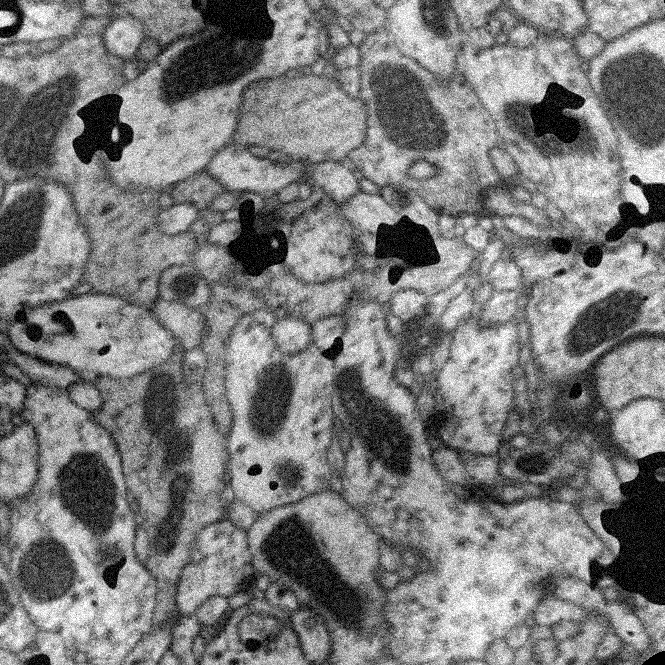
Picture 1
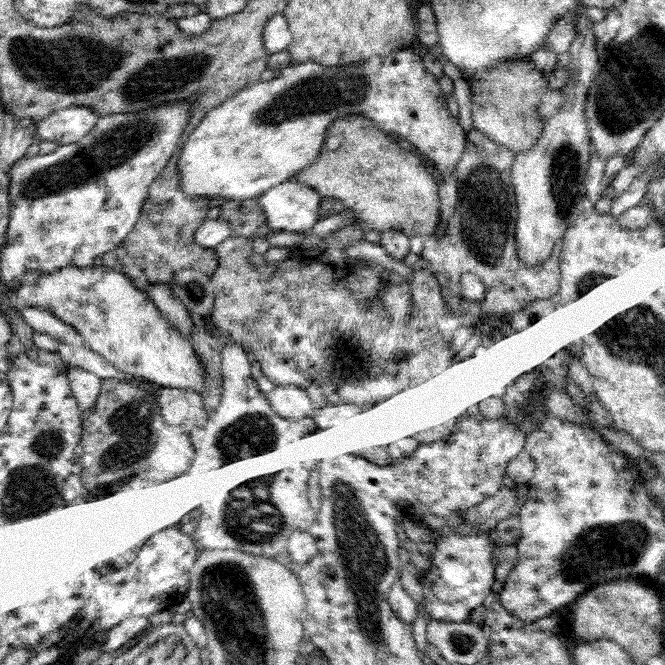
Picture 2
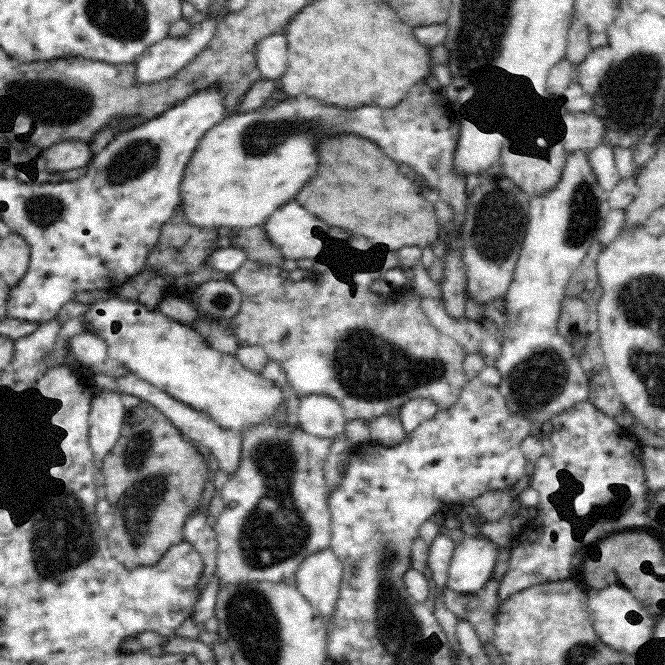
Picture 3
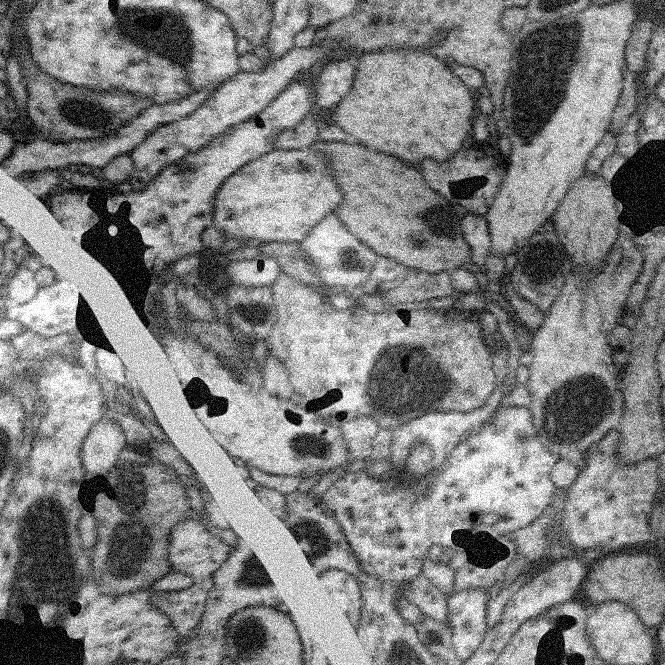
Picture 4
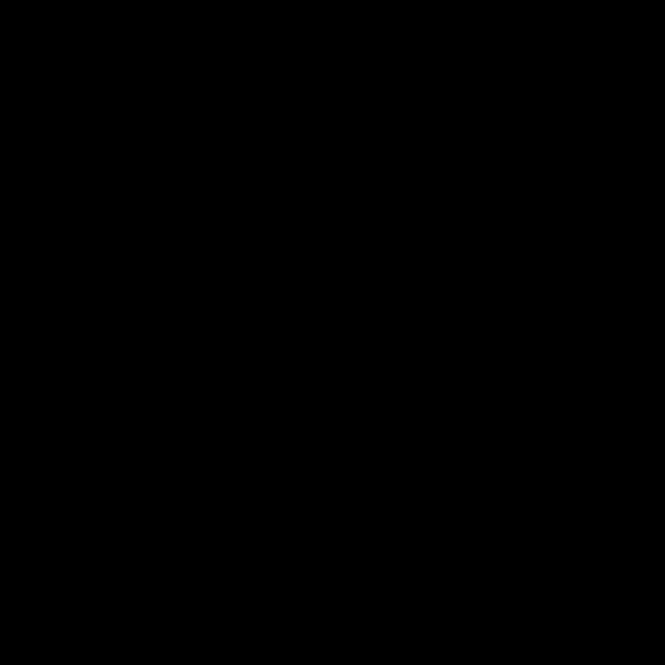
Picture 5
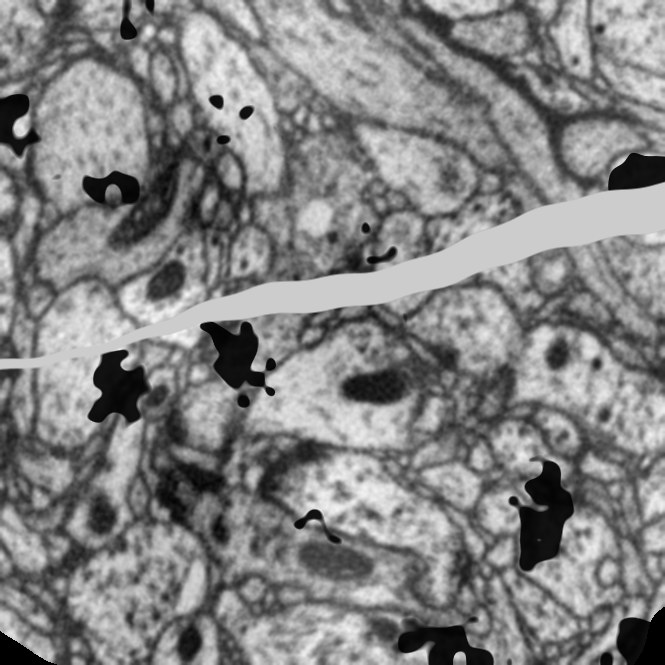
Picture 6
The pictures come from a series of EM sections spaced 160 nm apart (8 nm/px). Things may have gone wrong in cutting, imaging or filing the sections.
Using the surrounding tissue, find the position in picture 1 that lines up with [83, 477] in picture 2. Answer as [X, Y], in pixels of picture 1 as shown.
[141, 514]

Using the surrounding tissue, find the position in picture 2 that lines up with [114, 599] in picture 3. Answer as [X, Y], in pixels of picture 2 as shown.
[92, 600]

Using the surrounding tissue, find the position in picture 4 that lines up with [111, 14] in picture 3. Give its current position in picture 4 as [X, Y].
[165, 41]

